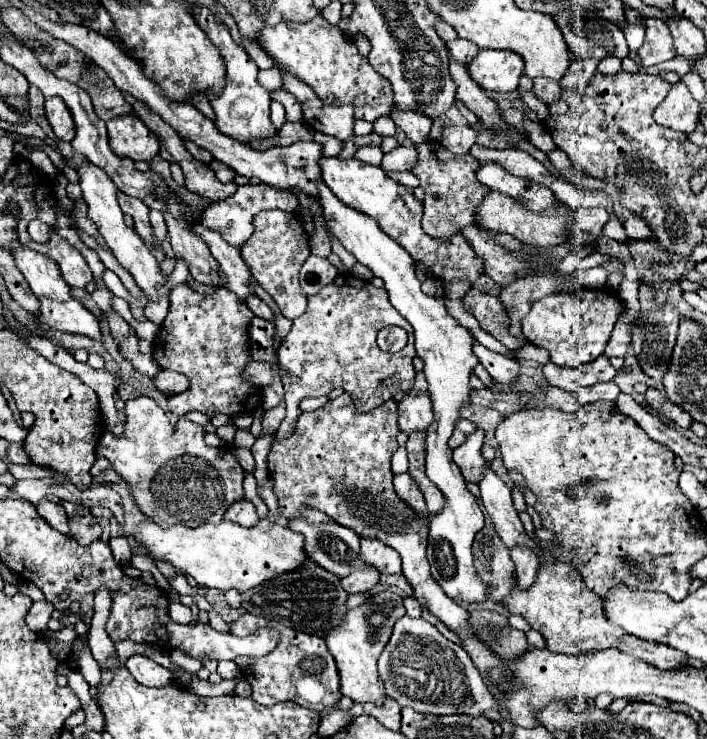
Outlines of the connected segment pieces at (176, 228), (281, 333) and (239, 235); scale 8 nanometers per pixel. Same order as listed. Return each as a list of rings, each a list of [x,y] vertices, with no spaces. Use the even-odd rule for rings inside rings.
[[[164,213],[164,217],[172,249],[182,261],[186,261],[190,277],[204,285],[224,285],[224,277],[218,273],[220,265],[216,265],[216,259],[210,255],[206,243],[192,231],[192,221],[186,217],[174,219],[170,213]]]
[[[275,313],[274,322],[276,334],[280,337],[280,339],[284,339],[284,337],[286,337],[286,333],[289,333],[291,329],[292,321],[286,319],[286,317],[284,317],[281,313],[277,314],[277,316]]]
[[[264,183],[258,185],[242,185],[238,187],[238,191],[234,195],[230,195],[226,201],[216,203],[216,205],[208,205],[202,213],[202,223],[208,229],[218,231],[230,245],[234,247],[242,247],[248,237],[254,231],[252,219],[260,213],[260,211],[268,211],[268,209],[282,209],[282,211],[296,211],[298,207],[298,199],[296,195],[288,193],[288,191],[280,191],[280,189],[272,189]]]

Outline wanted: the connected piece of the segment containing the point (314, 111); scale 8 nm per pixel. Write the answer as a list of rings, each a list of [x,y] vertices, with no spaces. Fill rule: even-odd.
[[[280,67],[284,89],[294,95],[304,113],[304,121],[320,133],[332,135],[340,141],[348,141],[352,137],[352,125],[354,125],[354,107],[352,105],[328,105],[322,99],[316,97],[316,93],[298,77],[288,73]]]

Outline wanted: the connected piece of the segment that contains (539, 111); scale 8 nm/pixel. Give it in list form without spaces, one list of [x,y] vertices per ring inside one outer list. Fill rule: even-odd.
[[[528,91],[528,93],[520,93],[520,97],[522,97],[522,101],[538,115],[538,121],[540,123],[544,123],[546,119],[548,119],[548,115],[550,115],[550,111],[548,111],[548,105],[544,105],[532,91]]]

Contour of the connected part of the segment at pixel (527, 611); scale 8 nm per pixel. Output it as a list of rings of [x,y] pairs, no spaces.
[[[548,563],[538,567],[536,583],[528,591],[514,587],[514,591],[504,601],[504,607],[512,615],[522,615],[538,633],[542,633],[552,653],[580,655],[580,653],[614,647],[620,649],[622,653],[640,657],[642,661],[658,669],[682,669],[688,665],[686,653],[680,653],[678,649],[672,649],[668,645],[632,637],[630,633],[624,633],[624,629],[612,625],[604,613],[604,605],[600,597],[586,589],[578,571],[568,563]]]

